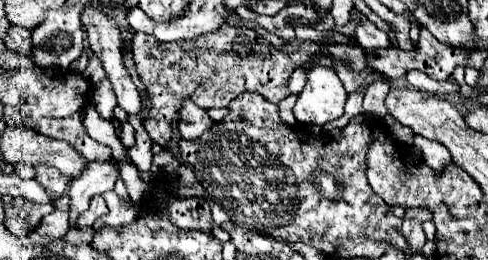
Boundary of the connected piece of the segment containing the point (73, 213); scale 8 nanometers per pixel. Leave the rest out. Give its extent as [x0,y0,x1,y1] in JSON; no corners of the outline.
[70,157,120,227]

